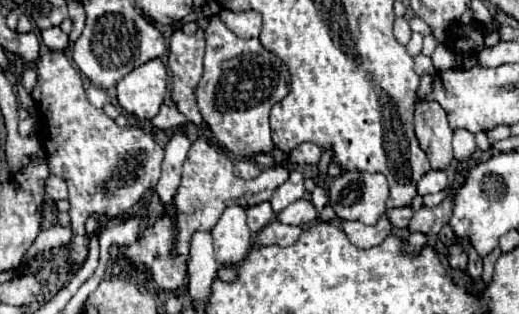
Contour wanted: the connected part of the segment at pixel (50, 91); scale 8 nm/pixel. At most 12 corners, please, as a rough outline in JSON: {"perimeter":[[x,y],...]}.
{"perimeter":[[62,51],[36,65],[50,173],[70,191],[70,271],[90,215],[120,217],[164,149],[84,95]]}

